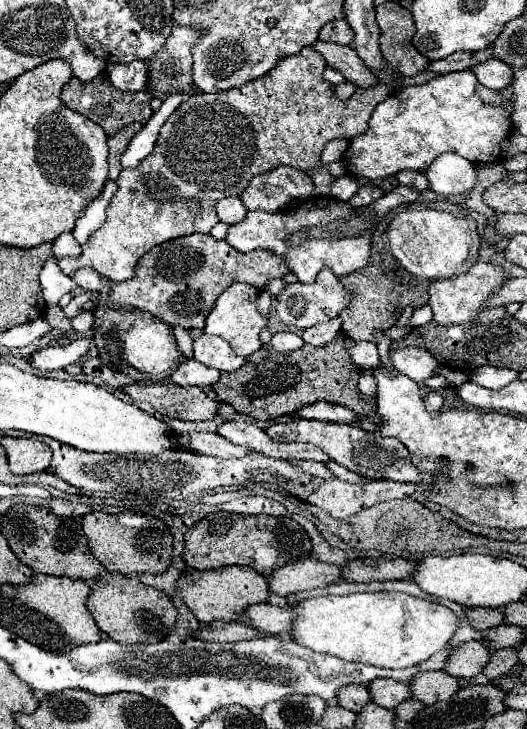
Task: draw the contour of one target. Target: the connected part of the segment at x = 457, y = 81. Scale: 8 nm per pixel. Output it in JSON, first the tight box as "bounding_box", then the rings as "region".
{"bounding_box":[347,71,511,179],"region":[[[471,71],[439,75],[425,85],[403,88],[399,95],[389,96],[376,106],[368,124],[365,133],[349,141],[347,151],[347,161],[353,167],[349,173],[367,179],[385,179],[407,169],[425,171],[443,151],[455,151],[471,163],[497,161],[501,139],[511,131],[505,111],[485,105],[475,95],[475,75]]]}

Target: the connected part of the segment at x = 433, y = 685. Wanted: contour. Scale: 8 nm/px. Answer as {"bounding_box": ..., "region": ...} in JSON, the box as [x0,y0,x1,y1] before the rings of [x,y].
{"bounding_box":[409,671,459,705],"region":[[[425,671],[417,673],[409,681],[409,689],[413,699],[421,701],[423,705],[433,705],[449,699],[459,689],[459,681],[445,671]]]}

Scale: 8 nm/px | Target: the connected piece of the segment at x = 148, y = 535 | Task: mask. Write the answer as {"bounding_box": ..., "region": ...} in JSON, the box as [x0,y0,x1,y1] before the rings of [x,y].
{"bounding_box":[83,513,173,573],"region":[[[93,513],[83,517],[83,531],[89,541],[89,549],[95,559],[105,565],[107,571],[115,573],[163,573],[171,561],[173,537],[167,525],[151,515],[129,515],[129,513]]]}

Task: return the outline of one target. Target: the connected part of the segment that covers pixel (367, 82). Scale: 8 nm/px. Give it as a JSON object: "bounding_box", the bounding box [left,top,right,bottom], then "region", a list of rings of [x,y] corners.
{"bounding_box":[313,41,379,87],"region":[[[317,41],[313,47],[319,49],[319,53],[327,59],[329,67],[339,69],[345,75],[345,79],[355,83],[357,87],[373,87],[379,83],[377,77],[365,67],[365,63],[351,47],[337,43],[323,43],[323,41]]]}

